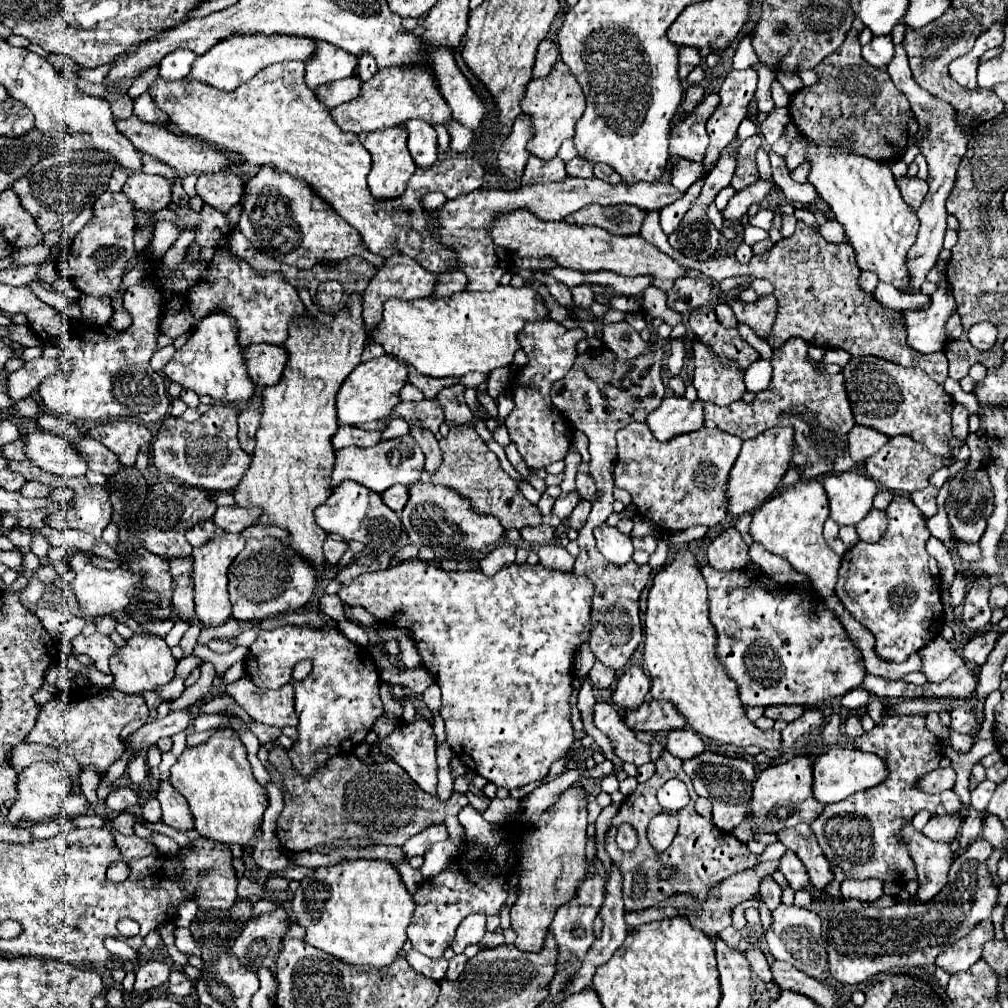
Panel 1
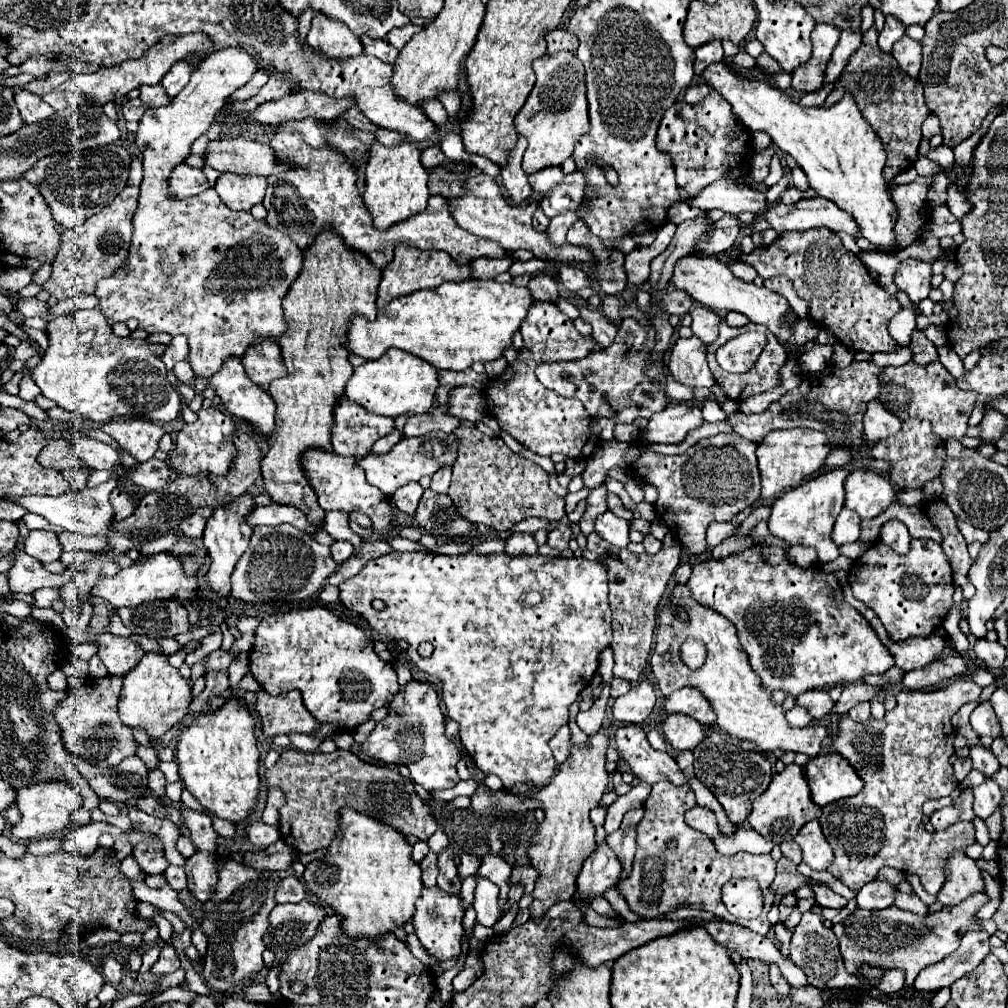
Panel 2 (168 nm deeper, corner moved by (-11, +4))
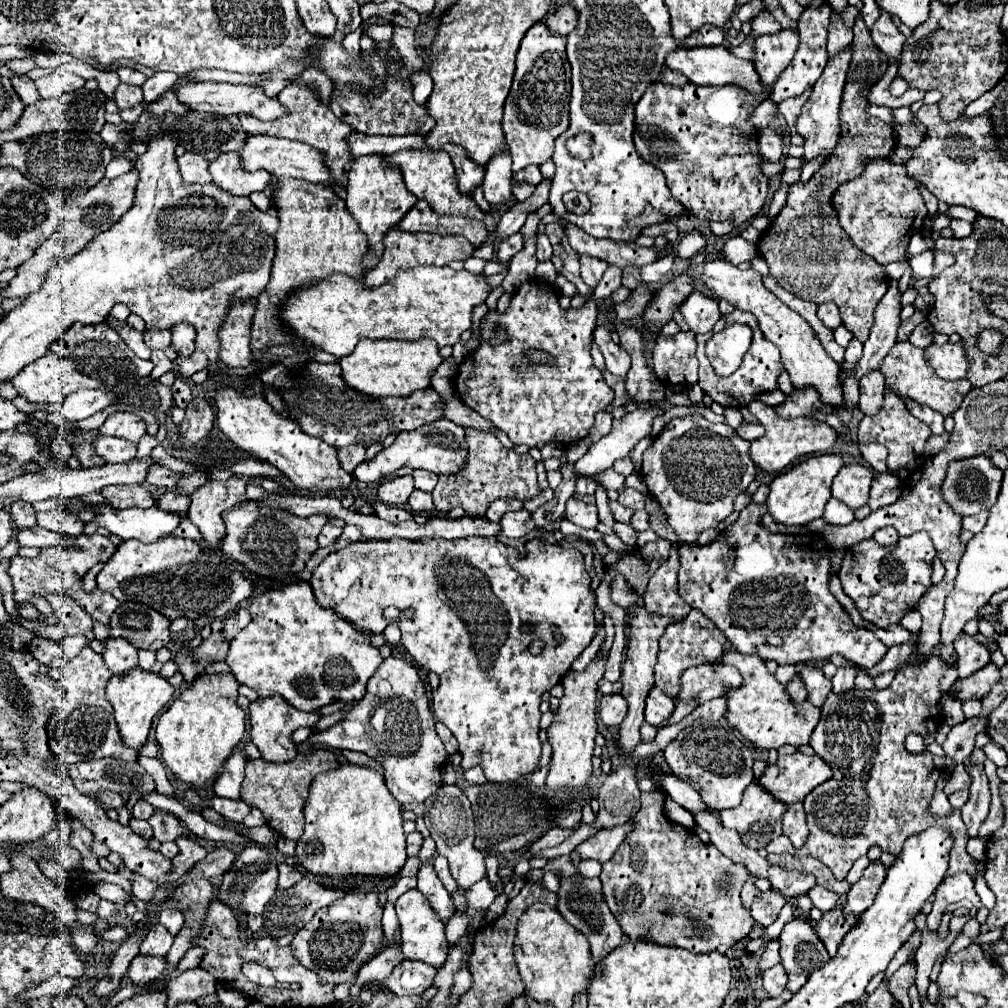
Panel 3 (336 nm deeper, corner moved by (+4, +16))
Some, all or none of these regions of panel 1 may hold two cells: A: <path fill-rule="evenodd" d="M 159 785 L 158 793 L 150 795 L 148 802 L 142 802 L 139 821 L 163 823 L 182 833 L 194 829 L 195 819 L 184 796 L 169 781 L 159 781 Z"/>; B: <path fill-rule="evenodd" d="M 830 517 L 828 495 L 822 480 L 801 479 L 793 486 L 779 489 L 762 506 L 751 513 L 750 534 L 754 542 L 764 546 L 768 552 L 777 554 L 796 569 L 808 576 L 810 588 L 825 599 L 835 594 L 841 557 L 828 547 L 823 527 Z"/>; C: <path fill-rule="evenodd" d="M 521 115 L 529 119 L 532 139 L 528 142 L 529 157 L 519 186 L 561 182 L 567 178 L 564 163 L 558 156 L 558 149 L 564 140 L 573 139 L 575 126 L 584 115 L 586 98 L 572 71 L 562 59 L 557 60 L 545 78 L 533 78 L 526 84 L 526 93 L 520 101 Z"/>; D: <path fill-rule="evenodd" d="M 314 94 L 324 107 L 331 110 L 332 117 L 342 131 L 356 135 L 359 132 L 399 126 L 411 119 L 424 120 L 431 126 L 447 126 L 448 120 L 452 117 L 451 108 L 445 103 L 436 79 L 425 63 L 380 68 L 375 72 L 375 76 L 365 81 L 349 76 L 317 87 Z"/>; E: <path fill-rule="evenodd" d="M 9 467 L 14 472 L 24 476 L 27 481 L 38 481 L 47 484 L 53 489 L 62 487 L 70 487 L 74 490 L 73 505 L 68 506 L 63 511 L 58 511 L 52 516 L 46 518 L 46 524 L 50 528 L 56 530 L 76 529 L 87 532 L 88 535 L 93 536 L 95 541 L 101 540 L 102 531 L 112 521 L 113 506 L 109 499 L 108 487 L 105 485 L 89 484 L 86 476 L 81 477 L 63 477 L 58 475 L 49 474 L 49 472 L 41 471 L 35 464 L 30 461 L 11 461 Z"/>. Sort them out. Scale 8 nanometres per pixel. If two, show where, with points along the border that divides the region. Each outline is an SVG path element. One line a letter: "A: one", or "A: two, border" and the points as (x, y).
A: two, border (152, 795), (159, 804), (161, 822)
B: one
C: two, border (529, 155), (535, 155), (541, 159), (550, 159), (557, 155)
D: two, border (361, 81), (358, 93), (350, 101), (340, 103), (331, 111)
E: one

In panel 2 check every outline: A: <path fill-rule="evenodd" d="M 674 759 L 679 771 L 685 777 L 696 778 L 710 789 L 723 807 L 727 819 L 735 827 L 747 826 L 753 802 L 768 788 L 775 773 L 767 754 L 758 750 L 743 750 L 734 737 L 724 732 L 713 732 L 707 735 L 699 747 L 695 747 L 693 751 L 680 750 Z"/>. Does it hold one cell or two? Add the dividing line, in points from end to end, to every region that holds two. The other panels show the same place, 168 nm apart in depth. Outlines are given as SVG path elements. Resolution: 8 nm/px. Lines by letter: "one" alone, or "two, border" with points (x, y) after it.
A: two, border (692, 751), (693, 770), (696, 777)

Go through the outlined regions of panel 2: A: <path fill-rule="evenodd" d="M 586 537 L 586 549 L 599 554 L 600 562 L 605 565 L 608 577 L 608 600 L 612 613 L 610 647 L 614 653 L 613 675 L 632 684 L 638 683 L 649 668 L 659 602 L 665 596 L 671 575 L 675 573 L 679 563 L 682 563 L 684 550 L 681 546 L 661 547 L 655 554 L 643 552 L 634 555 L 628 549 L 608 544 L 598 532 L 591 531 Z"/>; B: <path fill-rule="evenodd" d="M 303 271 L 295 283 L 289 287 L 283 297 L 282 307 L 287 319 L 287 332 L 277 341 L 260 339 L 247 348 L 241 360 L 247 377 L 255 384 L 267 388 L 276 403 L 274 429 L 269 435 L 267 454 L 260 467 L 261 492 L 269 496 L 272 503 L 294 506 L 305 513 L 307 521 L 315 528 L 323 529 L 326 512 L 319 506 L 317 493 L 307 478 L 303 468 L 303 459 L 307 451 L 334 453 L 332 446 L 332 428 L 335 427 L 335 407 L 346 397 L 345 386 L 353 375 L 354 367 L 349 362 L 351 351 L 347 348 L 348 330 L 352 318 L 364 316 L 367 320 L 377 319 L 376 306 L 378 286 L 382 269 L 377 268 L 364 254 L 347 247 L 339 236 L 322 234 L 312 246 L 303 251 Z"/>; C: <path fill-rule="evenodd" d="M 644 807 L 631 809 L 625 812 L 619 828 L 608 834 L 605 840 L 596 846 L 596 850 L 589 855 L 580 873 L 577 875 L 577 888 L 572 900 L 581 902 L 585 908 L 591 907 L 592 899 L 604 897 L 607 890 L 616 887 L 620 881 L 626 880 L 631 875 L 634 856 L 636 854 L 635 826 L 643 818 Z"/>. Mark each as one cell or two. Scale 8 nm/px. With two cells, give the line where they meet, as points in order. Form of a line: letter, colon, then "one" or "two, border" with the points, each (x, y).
A: one
B: two, border (277, 341), (276, 343), (280, 348), (282, 362), (287, 373), (274, 379), (267, 387)
C: two, border (604, 840), (619, 861), (621, 866), (620, 880)

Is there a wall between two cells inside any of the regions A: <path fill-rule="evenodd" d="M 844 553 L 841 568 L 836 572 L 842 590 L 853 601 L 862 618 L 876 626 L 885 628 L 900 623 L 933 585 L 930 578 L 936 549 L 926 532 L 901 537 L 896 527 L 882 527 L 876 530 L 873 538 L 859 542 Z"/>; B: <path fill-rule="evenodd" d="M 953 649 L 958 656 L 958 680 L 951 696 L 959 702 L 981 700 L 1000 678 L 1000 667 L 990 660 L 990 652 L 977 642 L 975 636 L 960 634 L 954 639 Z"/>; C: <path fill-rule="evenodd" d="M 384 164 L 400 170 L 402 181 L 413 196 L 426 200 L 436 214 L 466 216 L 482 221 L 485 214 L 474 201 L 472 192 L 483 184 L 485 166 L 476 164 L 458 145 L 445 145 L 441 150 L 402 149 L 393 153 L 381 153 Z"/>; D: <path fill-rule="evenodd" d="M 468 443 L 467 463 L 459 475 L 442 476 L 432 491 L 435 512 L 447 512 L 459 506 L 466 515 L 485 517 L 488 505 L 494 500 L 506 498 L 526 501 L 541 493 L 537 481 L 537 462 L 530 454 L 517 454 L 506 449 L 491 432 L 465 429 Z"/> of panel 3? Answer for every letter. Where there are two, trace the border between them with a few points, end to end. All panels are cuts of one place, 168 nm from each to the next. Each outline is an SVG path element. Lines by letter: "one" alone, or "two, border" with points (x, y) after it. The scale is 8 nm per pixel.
A: two, border (900, 536), (894, 543), (889, 545), (877, 543), (873, 538)
B: two, border (990, 662), (970, 675), (959, 679)
C: two, border (444, 148), (459, 180), (458, 190), (471, 194)
D: one

